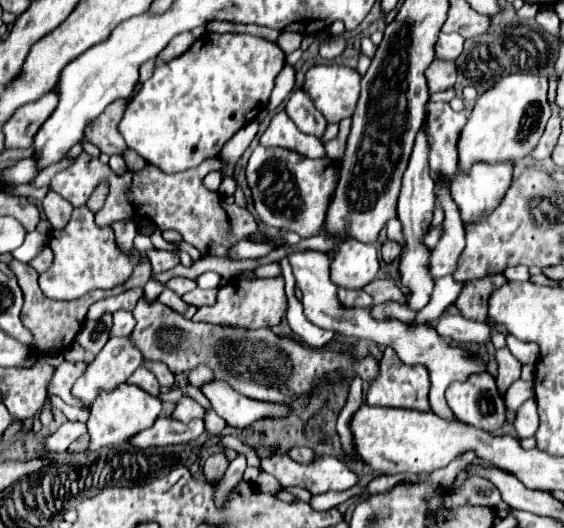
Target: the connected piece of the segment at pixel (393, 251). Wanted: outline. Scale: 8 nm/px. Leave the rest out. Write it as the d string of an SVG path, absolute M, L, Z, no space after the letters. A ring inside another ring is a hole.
M385 241L385 243L383 243L383 247L381 247L381 257L383 257L383 261L385 261L387 265L393 263L399 255L401 255L401 249L399 249L397 243L393 243L393 241Z

